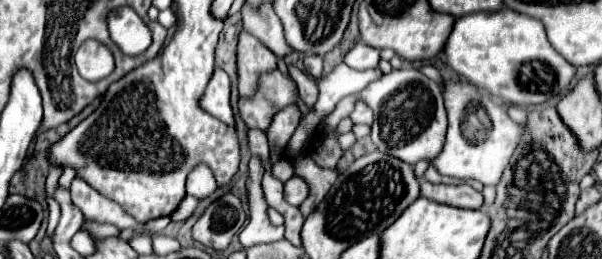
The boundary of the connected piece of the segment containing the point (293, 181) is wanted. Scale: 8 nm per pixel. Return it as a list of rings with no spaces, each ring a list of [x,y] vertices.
[[[293,176],[285,182],[285,200],[291,206],[301,206],[301,202],[307,198],[307,194],[309,194],[307,184],[299,176]]]

